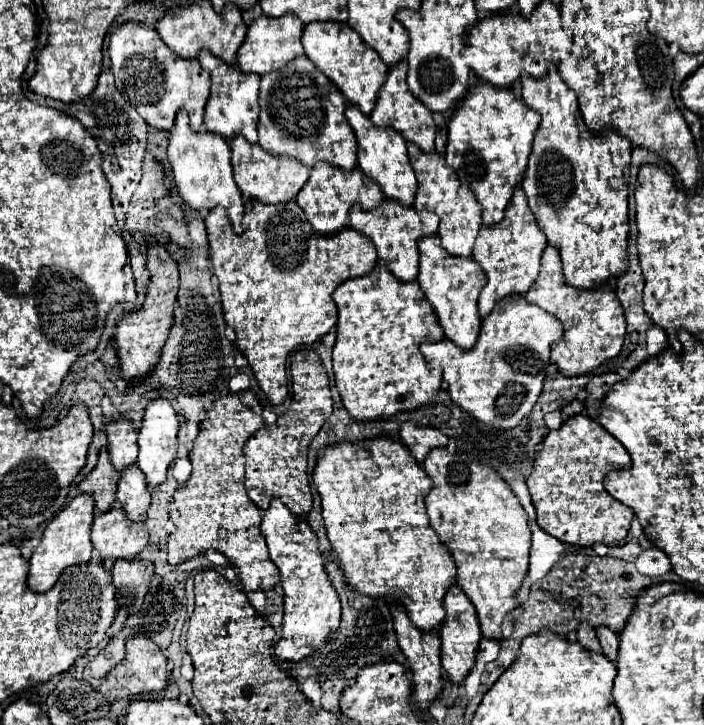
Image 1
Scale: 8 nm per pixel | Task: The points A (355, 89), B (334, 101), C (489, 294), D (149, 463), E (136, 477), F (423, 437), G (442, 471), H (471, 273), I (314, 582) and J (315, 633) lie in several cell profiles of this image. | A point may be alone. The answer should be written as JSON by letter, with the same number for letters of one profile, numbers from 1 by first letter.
{"A":1,"B":2,"C":3,"D":4,"E":5,"F":6,"G":7,"H":8,"I":9,"J":9}

